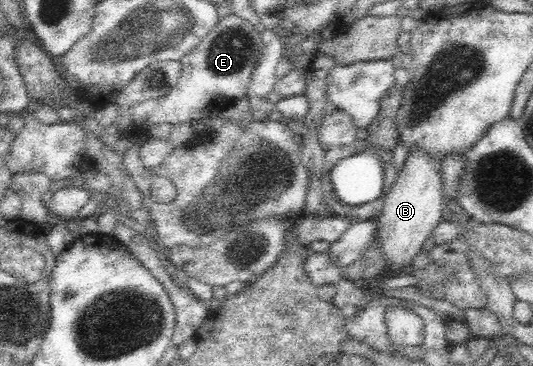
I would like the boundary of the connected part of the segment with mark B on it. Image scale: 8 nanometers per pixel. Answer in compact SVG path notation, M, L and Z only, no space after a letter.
M413 149L406 158L404 167L400 169L398 173L398 179L396 183L392 185L390 191L387 191L383 196L386 197L384 201L384 209L378 217L378 233L379 246L385 260L388 263L388 267L400 272L404 266L408 266L416 253L422 250L424 241L428 239L433 233L433 230L446 218L446 198L444 198L444 180L442 180L442 172L440 172L440 163L438 160L430 157L430 155L424 152L424 149Z

